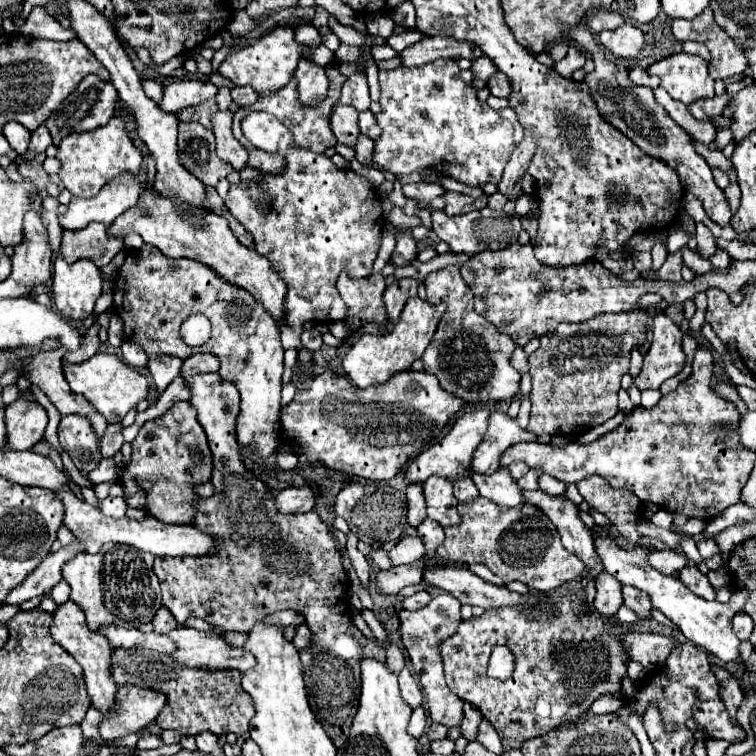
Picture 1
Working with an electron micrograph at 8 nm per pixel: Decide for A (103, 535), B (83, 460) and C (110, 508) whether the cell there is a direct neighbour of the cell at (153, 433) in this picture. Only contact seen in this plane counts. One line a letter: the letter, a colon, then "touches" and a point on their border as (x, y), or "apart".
A: touches (166, 523)
B: apart
C: touches (125, 501)

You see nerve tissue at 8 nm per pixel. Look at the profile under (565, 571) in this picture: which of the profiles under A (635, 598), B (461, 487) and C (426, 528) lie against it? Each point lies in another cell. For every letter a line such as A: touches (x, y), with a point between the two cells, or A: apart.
A: apart
B: touches (470, 500)
C: touches (442, 540)

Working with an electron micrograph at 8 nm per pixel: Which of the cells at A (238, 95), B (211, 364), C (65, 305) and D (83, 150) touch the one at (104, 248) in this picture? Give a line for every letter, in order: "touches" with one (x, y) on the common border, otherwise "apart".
A: apart
B: apart
C: touches (78, 260)
D: apart

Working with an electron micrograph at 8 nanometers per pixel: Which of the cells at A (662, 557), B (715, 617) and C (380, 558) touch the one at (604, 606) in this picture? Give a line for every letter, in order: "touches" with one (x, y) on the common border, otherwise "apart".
A: apart
B: touches (613, 576)
C: apart

